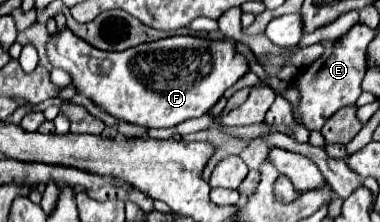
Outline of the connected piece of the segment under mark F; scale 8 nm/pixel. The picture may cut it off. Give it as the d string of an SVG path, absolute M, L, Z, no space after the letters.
M69 27L57 29L49 35L47 57L55 69L63 69L71 75L71 85L77 93L89 97L97 107L113 115L115 119L143 125L143 127L173 127L185 119L205 115L241 75L249 71L247 59L231 45L231 41L213 41L193 35L175 35L151 43L141 43L125 51L101 51L79 39Z

